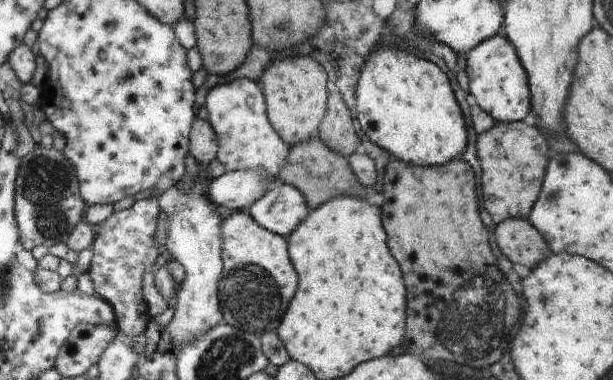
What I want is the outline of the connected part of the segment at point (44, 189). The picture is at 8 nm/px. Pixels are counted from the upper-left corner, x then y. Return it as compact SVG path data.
M35 146L31 152L25 154L23 172L19 175L19 228L23 228L23 248L32 249L43 244L53 246L59 242L66 242L74 232L74 228L81 223L85 202L79 194L80 184L77 184L74 165L67 160L67 156L55 147L47 149Z

